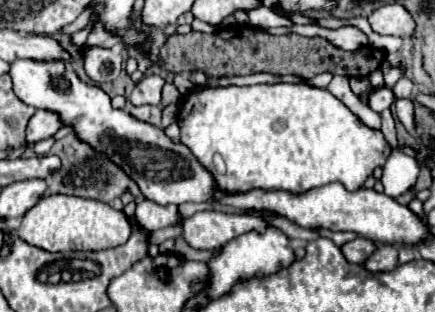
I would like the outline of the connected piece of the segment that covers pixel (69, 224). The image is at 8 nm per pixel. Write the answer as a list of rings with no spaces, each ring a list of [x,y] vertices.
[[[46,196],[40,198],[36,206],[32,206],[20,222],[18,236],[42,250],[48,252],[72,252],[72,250],[106,250],[122,246],[132,234],[132,226],[124,212],[114,210],[110,204],[90,198],[76,196]]]

